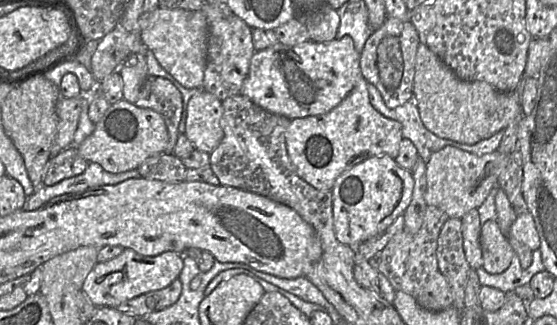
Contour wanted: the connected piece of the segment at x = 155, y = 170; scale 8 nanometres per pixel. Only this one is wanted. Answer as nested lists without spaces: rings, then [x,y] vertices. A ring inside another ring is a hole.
[[[164,152],[148,158],[137,170],[140,177],[145,179],[182,182],[185,181],[187,168],[174,154]]]

